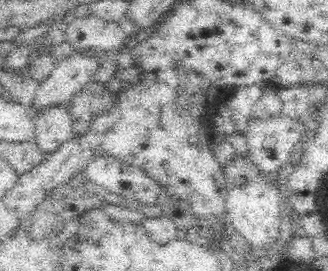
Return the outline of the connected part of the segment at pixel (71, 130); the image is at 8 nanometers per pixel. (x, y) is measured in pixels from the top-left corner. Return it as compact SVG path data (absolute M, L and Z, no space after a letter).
M56 105L44 109L36 116L34 124L34 142L46 156L54 153L61 144L75 138L78 131L68 112L67 105Z

